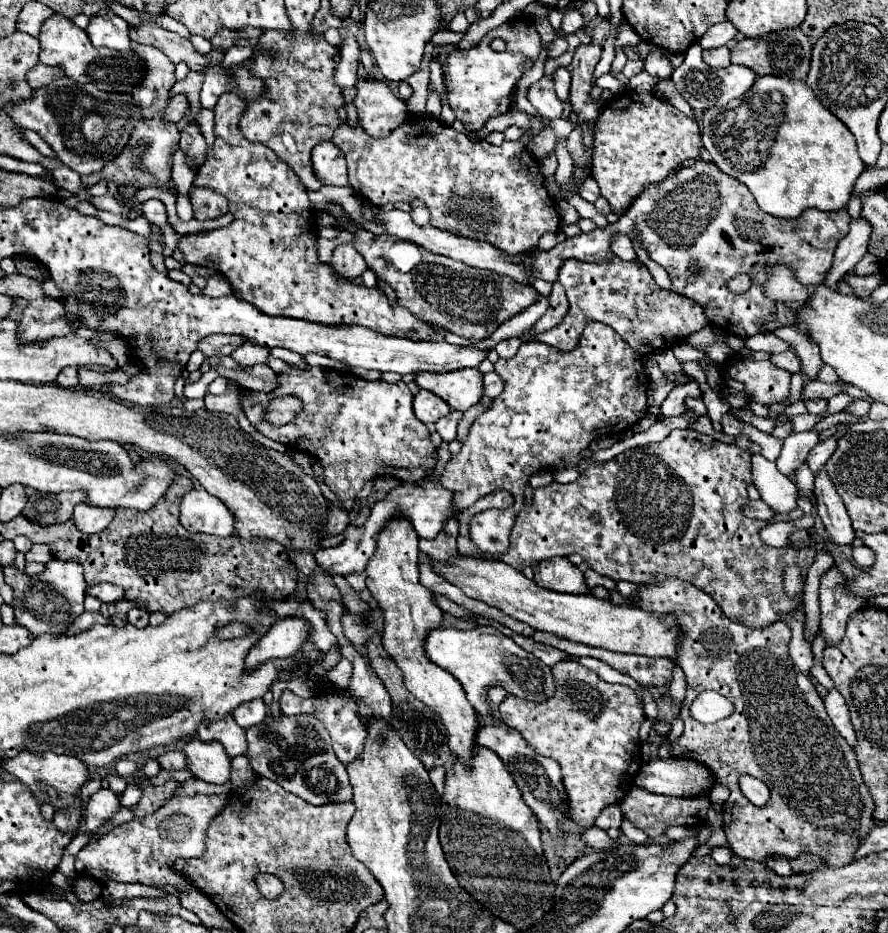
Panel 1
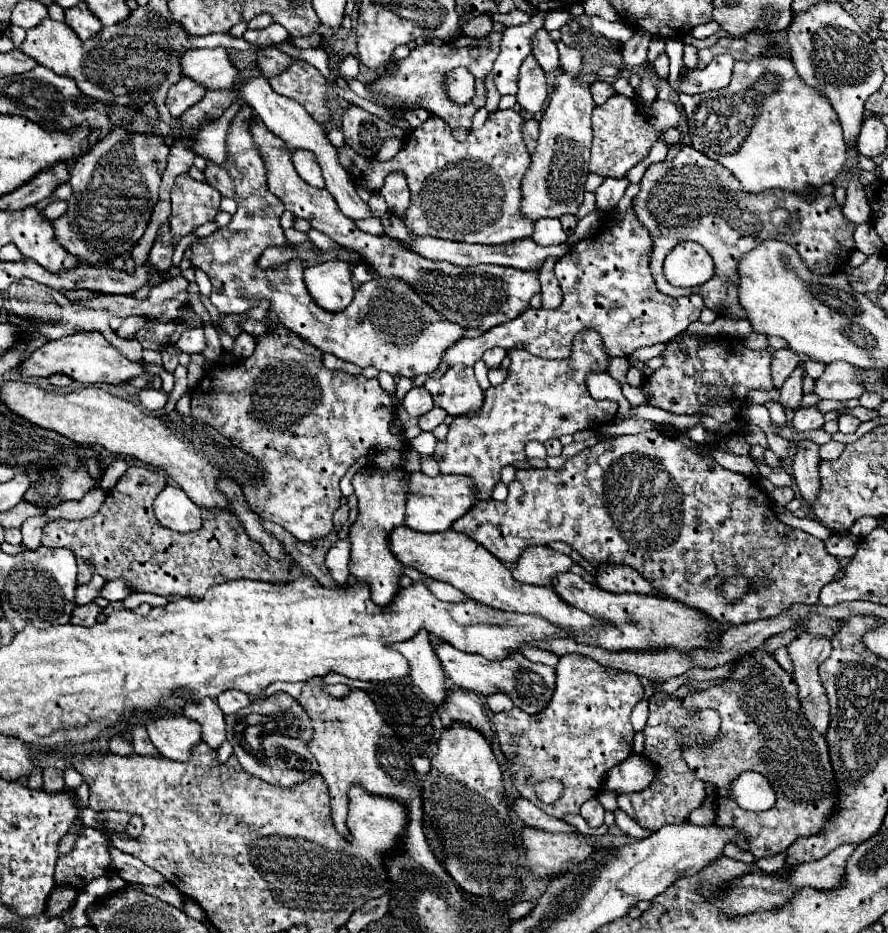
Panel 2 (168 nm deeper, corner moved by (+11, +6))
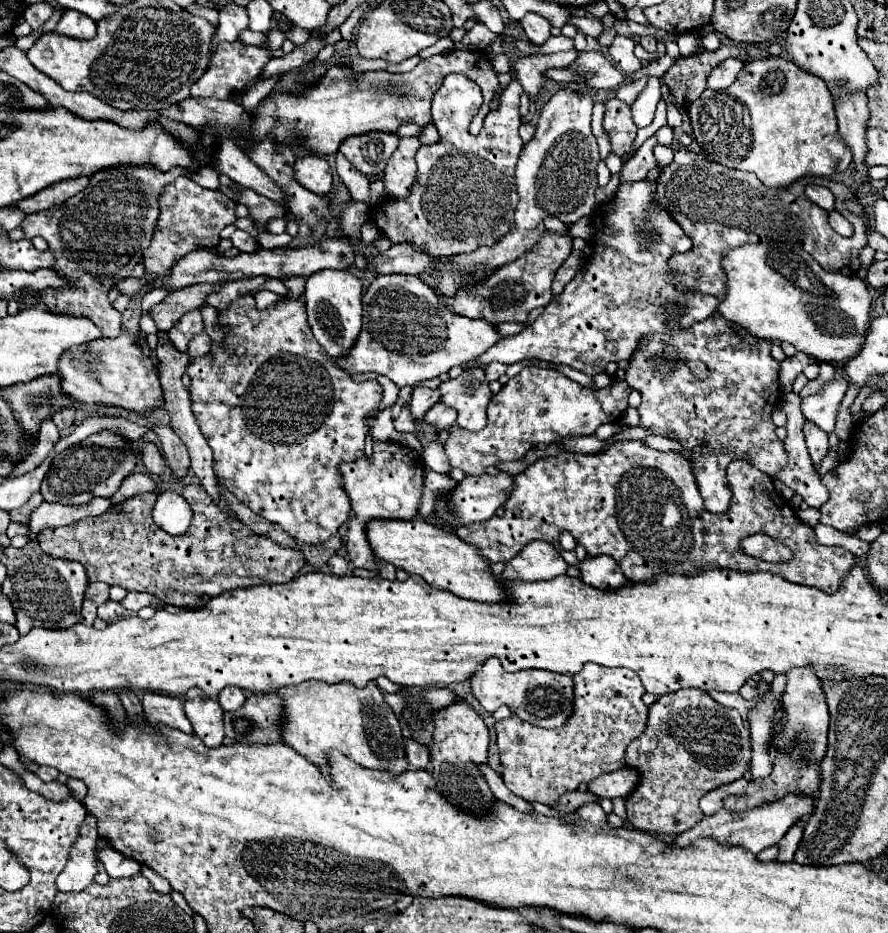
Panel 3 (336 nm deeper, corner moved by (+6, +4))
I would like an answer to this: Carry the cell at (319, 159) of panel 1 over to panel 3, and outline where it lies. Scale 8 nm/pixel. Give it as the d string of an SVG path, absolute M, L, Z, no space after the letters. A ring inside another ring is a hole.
M304 155L296 159L294 179L316 195L326 195L332 189L330 165L326 159L316 157L316 155Z

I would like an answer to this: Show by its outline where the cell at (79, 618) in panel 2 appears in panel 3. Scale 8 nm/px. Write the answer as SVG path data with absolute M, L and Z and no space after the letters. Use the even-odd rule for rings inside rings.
M106 601L106 603L102 603L100 607L98 607L98 617L100 619L104 619L104 621L114 621L114 619L118 619L118 617L122 617L122 615L126 615L126 609L120 605L120 603L114 603L114 601Z

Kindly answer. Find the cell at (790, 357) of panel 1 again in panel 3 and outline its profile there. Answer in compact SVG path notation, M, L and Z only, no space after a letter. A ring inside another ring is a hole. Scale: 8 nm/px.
M796 353L792 357L786 357L780 363L780 373L778 373L778 383L782 391L792 391L792 383L794 379L804 371L804 367L808 363L814 363L814 357L806 355L806 353Z

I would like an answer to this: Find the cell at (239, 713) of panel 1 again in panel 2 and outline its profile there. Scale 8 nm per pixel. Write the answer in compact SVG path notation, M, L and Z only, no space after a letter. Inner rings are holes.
M231 689L231 691L221 693L221 697L217 697L217 703L219 703L221 711L223 711L225 715L229 715L229 713L235 713L235 711L247 707L247 705L251 703L251 699L249 699L249 695Z

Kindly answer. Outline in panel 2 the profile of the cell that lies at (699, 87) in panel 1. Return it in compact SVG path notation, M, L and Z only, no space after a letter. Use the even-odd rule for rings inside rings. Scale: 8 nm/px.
M731 55L713 57L713 61L705 69L687 71L687 75L679 75L677 79L679 91L695 95L695 93L705 93L705 91L713 91L729 85L733 63L735 59Z

